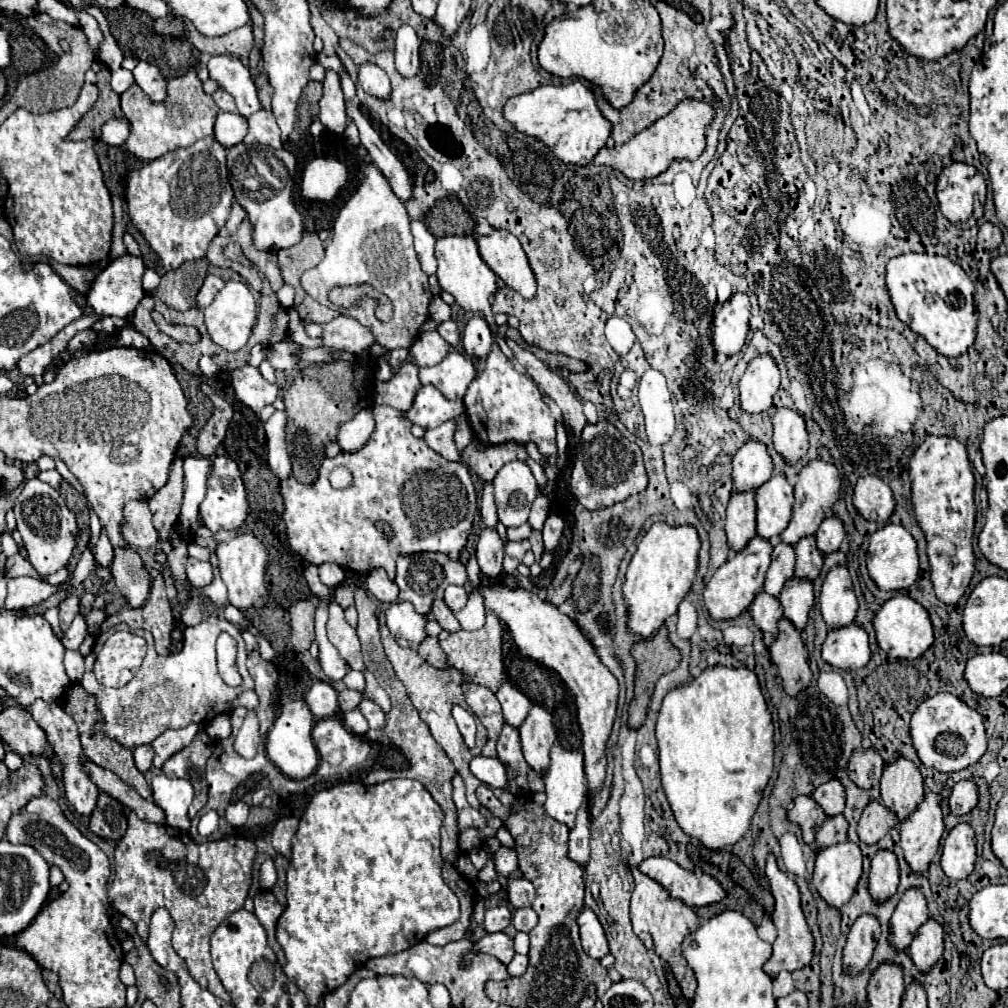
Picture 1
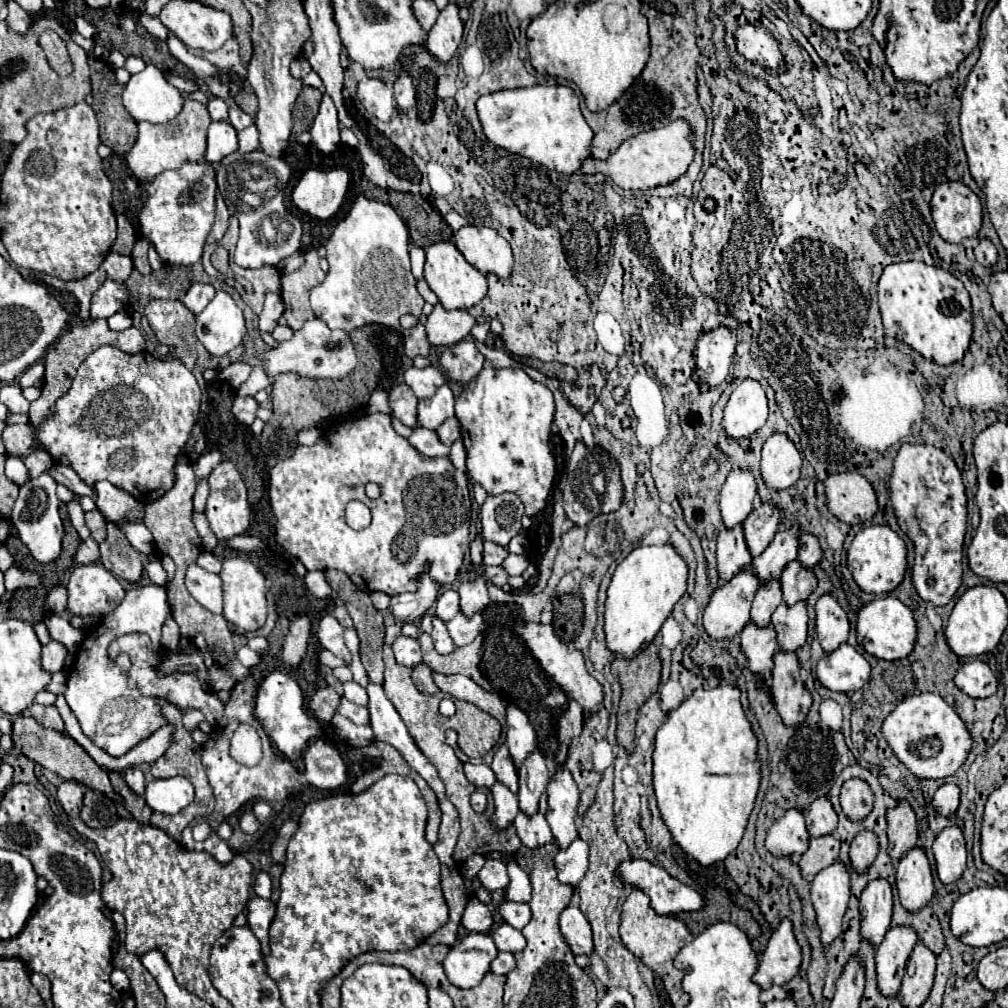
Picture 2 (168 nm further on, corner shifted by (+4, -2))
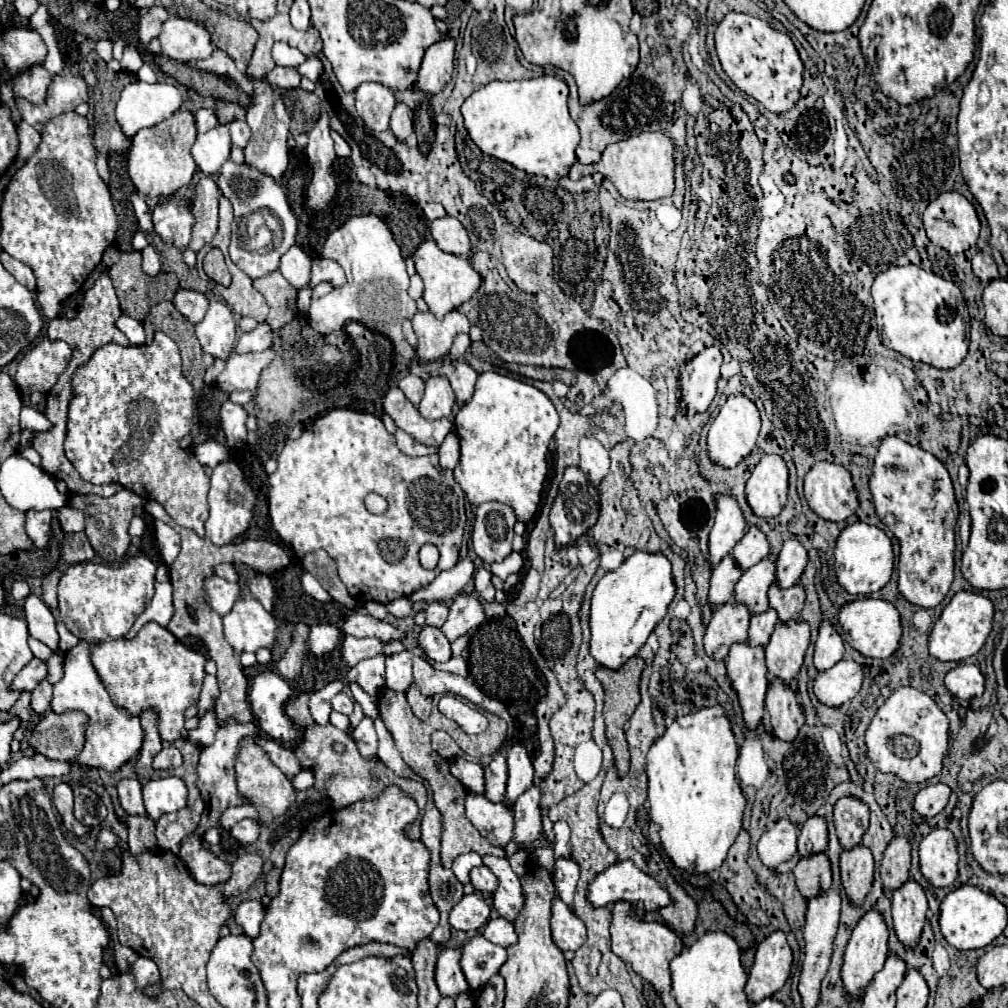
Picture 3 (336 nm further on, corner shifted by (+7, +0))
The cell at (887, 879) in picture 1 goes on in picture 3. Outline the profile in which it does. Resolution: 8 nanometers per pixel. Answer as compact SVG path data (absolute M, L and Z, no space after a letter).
M870 909L864 913L864 917L858 921L858 925L852 931L852 937L846 945L844 953L844 965L842 965L842 981L850 995L860 995L860 991L872 981L874 973L884 967L888 955L888 927L880 911Z

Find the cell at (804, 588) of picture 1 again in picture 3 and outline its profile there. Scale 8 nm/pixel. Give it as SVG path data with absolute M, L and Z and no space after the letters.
M788 621L788 625L784 623L776 623L776 629L770 637L770 643L766 645L766 667L768 667L768 679L774 679L774 677L780 677L784 679L786 683L790 683L800 667L802 667L802 661L804 661L804 653L810 645L810 627L806 621Z

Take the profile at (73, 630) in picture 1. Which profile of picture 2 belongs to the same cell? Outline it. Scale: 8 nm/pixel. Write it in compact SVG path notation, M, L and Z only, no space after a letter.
M51 641L49 645L45 645L43 653L41 653L41 667L43 667L43 671L47 671L47 673L61 671L63 663L65 663L65 655L67 655L67 649L61 643Z

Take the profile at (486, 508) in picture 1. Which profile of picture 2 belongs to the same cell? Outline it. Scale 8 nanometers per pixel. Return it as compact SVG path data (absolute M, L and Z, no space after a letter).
M477 535L471 543L471 565L481 565L483 559L483 537Z

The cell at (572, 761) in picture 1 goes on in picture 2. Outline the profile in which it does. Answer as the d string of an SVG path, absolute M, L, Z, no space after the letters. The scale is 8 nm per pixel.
M557 767L557 773L547 785L547 799L547 823L559 843L559 849L567 849L577 837L575 811L579 805L579 789L567 769Z

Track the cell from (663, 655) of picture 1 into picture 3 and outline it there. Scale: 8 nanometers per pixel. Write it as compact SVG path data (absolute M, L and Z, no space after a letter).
M632 657L626 665L622 665L620 669L604 669L600 667L596 671L596 677L602 681L604 689L606 689L606 697L604 697L604 721L606 721L606 737L608 743L614 751L614 759L616 759L616 769L620 773L620 777L624 777L628 773L630 767L630 753L628 753L628 741L624 735L624 723L630 719L630 715L636 711L636 705L640 703L640 675L646 667L646 661L642 657Z

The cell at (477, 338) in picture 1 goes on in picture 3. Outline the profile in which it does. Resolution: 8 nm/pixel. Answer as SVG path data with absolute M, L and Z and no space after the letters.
M442 357L440 361L430 361L430 363L412 361L410 371L414 375L422 377L422 379L438 377L438 375L448 377L448 381L450 381L450 385L452 385L452 389L456 393L458 405L464 405L472 397L476 377L478 377L478 373L468 365L468 361L464 361L464 359L448 359L448 357Z

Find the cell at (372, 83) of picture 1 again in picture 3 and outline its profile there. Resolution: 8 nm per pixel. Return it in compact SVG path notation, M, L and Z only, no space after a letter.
M364 83L356 89L356 111L372 131L386 131L396 105L394 91L380 83Z

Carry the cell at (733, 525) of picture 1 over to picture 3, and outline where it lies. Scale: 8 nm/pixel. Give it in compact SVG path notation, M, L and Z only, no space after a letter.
M732 555L724 557L724 561L720 561L720 565L714 567L712 579L710 579L710 595L708 595L712 607L734 601L732 595L740 575L742 575L742 569L740 565L736 565Z

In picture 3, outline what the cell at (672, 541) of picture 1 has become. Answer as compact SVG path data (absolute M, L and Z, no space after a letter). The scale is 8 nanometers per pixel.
M636 551L618 569L608 571L598 581L594 595L592 595L592 607L590 607L590 631L592 631L590 653L592 653L592 657L608 669L620 669L630 657L638 655L638 651L646 643L648 635L664 619L674 593L676 593L676 585L674 585L672 565L662 551Z

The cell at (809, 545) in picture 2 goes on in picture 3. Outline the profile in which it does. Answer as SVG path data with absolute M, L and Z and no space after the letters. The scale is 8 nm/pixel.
M788 539L778 553L778 571L776 581L780 587L792 587L798 583L800 575L808 565L808 551L798 539Z

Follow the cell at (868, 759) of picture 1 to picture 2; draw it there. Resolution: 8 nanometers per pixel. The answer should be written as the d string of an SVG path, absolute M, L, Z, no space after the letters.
M851 779L843 783L841 789L841 809L851 821L863 821L873 809L873 795L867 783L859 779Z

